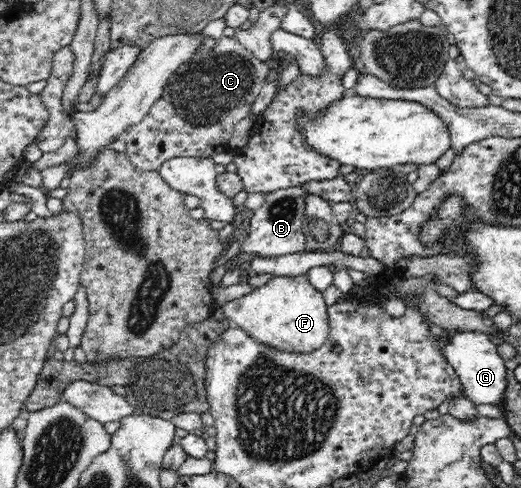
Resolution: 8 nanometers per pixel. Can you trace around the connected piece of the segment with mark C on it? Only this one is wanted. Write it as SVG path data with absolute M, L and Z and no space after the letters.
M222 36L217 39L214 48L199 49L170 78L163 95L152 105L145 119L123 136L128 158L141 171L157 171L167 159L179 156L212 158L216 154L230 151L228 144L234 133L233 126L250 114L253 102L267 83L268 72L267 64L255 58L234 37Z

